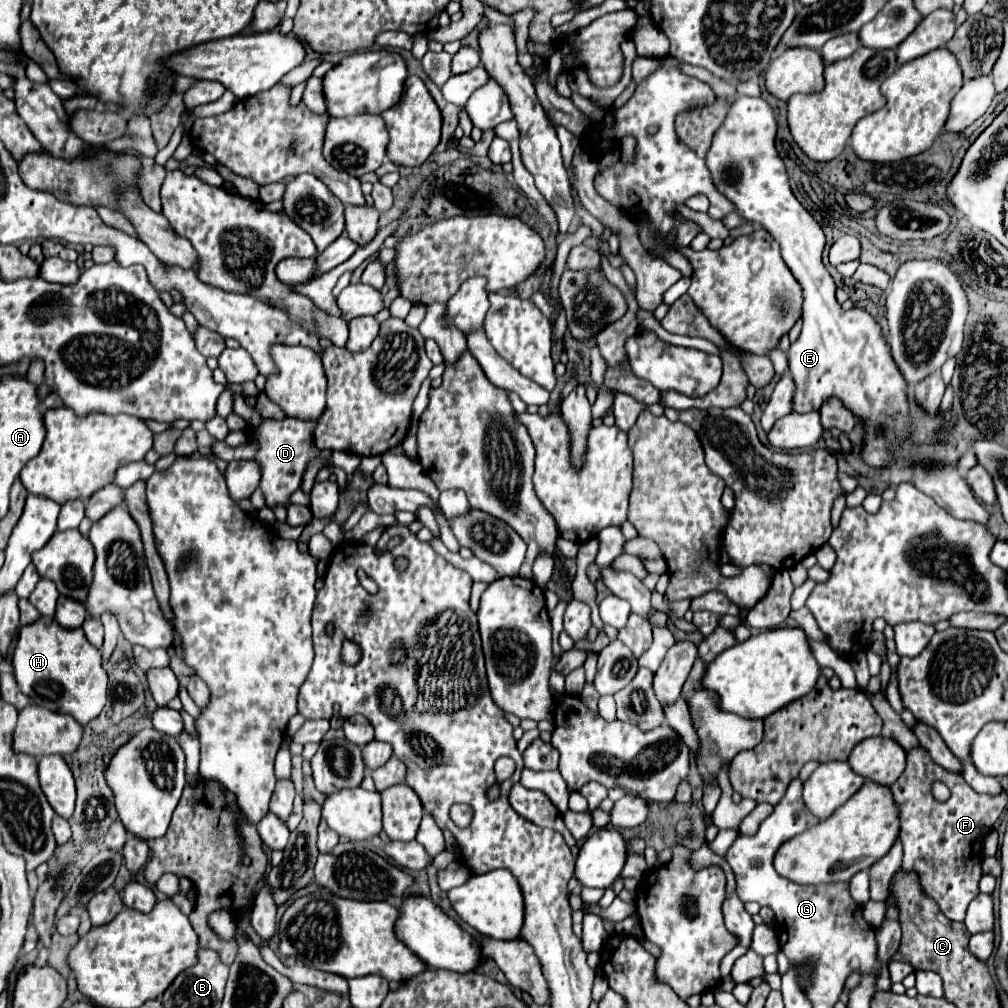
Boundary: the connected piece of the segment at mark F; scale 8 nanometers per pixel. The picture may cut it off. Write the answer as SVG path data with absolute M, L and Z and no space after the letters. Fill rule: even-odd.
M915 747L907 753L907 767L891 789L893 799L901 809L899 839L903 843L903 865L899 871L915 871L923 893L939 905L941 913L951 921L963 921L967 905L979 895L977 885L983 875L983 839L1003 813L1007 793L1001 791L999 795L983 795L973 791L959 773L937 765L925 747ZM937 777L943 777L943 783L951 791L951 797L943 803L931 793L931 785Z

